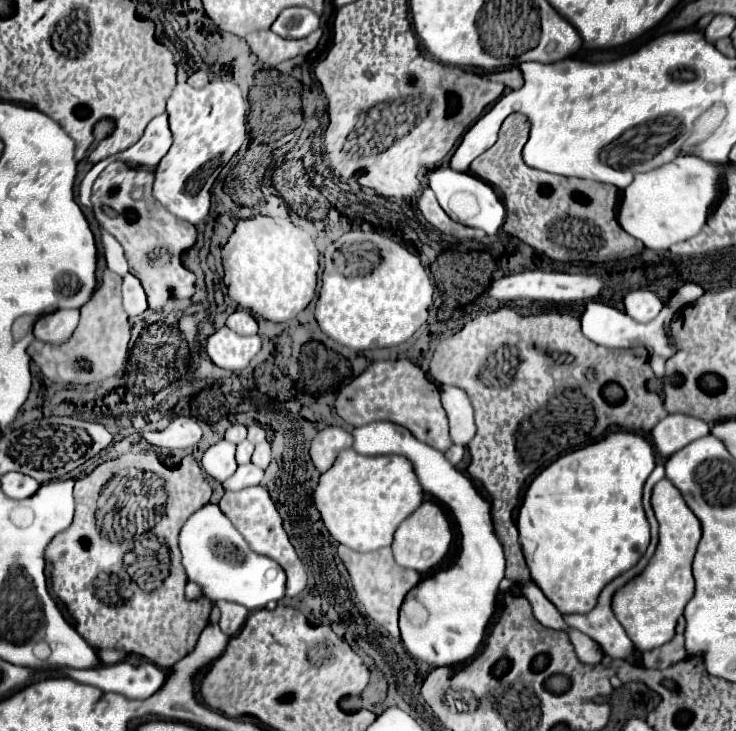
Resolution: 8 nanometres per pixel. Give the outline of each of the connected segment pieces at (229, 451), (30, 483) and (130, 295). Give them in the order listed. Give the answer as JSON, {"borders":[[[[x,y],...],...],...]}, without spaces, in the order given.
{"borders":[[[[221,440],[213,446],[209,446],[203,456],[201,456],[201,468],[215,480],[223,482],[227,480],[235,470],[237,470],[237,462],[235,462],[235,444]]],[[[7,472],[5,476],[1,476],[1,488],[9,498],[27,498],[33,496],[33,492],[39,488],[41,484],[37,480],[33,480],[31,476],[25,476],[21,472]]],[[[127,274],[123,278],[123,292],[127,292],[127,314],[137,316],[147,310],[147,298],[143,286],[135,280],[135,276]]]]}

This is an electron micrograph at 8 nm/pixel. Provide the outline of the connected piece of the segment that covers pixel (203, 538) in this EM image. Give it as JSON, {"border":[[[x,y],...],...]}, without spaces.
{"border":[[[205,504],[205,508],[199,508],[193,516],[189,516],[179,532],[179,548],[187,578],[201,584],[201,592],[205,592],[205,598],[211,602],[229,600],[247,606],[249,610],[259,610],[265,606],[273,610],[278,600],[285,596],[283,568],[275,560],[253,552],[217,504]]]}

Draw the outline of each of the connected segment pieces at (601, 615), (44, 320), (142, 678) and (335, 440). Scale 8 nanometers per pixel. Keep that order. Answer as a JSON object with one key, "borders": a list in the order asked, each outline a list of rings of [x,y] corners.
{"borders":[[[[647,556],[641,558],[633,568],[629,568],[621,576],[617,576],[615,580],[611,580],[605,586],[605,590],[601,592],[601,596],[597,598],[597,606],[591,612],[565,616],[567,624],[571,624],[573,628],[581,630],[589,638],[593,638],[601,646],[603,654],[607,654],[611,658],[617,658],[617,660],[631,658],[635,654],[635,646],[633,646],[631,638],[625,634],[623,626],[617,622],[613,610],[611,610],[611,596],[627,580],[631,580],[633,576],[637,576],[645,568],[645,564],[647,564]]],[[[57,310],[41,316],[35,322],[33,334],[37,340],[49,342],[49,344],[61,344],[69,340],[77,324],[79,324],[79,310]]],[[[123,660],[121,664],[97,666],[91,670],[69,670],[65,674],[77,682],[93,684],[105,692],[117,692],[131,700],[149,698],[165,682],[165,674],[155,664],[151,662],[131,664],[127,660]]],[[[327,426],[321,432],[317,432],[317,436],[311,440],[311,448],[309,448],[309,456],[313,460],[313,466],[319,472],[325,472],[329,468],[329,464],[335,462],[337,452],[343,448],[351,448],[353,444],[353,436],[339,428],[339,426]]]]}

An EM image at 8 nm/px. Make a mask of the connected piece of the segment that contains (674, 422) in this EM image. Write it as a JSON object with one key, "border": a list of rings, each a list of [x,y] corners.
{"border":[[[667,414],[661,420],[661,424],[657,424],[651,430],[655,448],[665,458],[669,458],[689,442],[707,434],[709,434],[709,426],[703,420],[687,414]]]}

